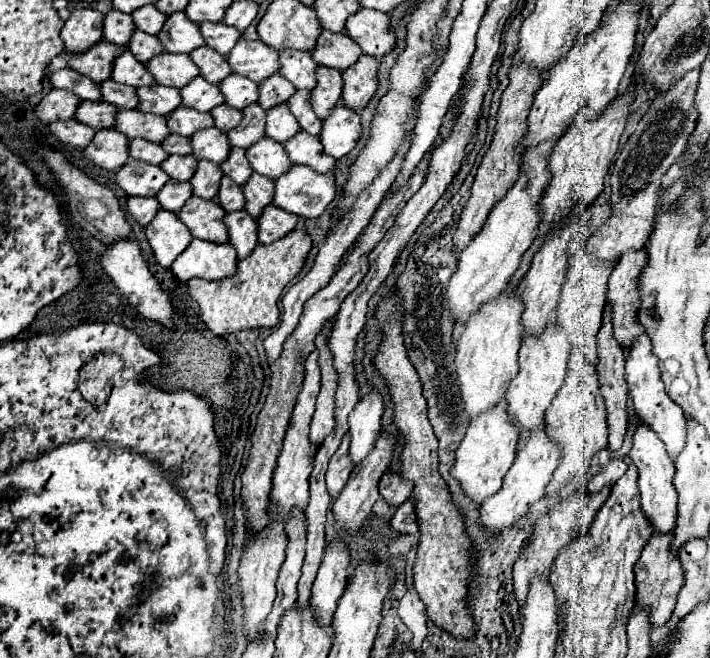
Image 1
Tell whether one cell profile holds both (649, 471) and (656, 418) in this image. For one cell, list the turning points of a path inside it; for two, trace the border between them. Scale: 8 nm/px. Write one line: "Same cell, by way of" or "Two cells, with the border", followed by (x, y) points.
Two cells, with the border (641, 423), (649, 426), (650, 430), (653, 430), (658, 435), (658, 438), (665, 444), (670, 460), (674, 461)

